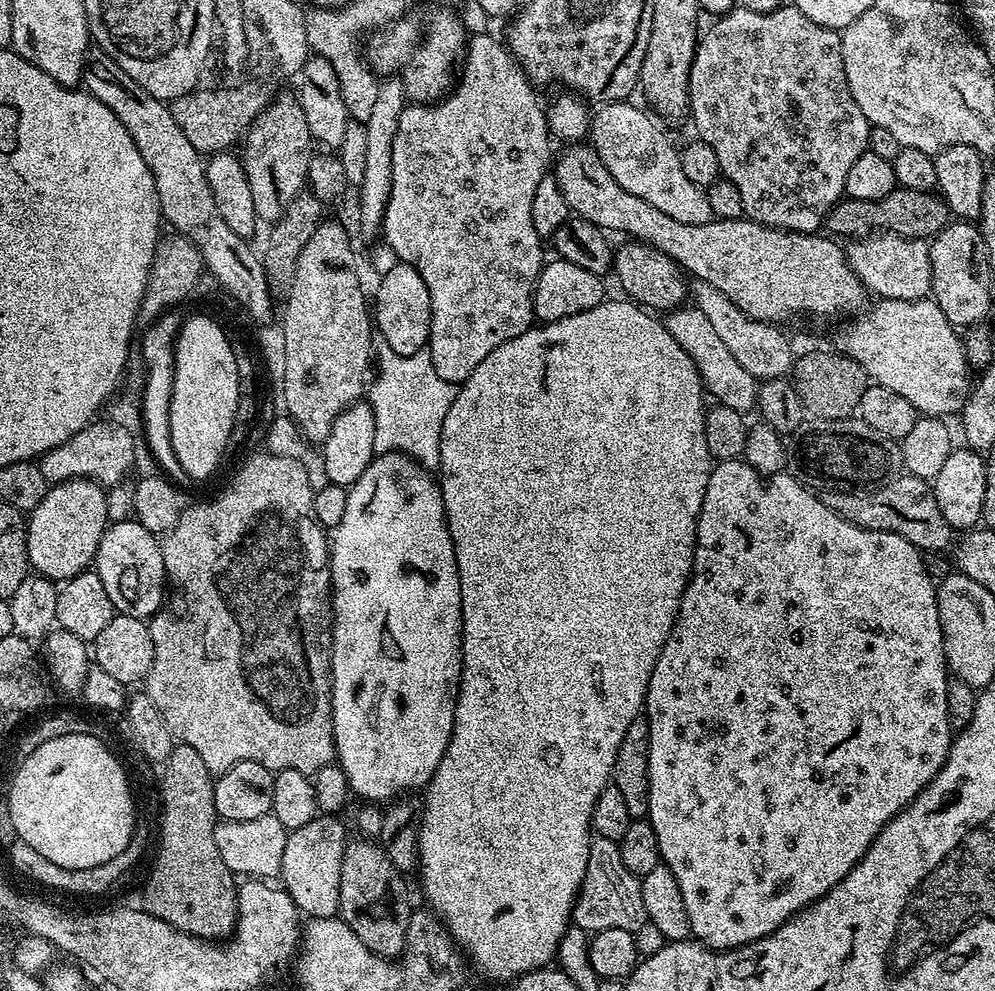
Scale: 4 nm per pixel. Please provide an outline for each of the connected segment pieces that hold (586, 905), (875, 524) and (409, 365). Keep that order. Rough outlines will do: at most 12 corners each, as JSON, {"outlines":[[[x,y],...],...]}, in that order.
{"outlines":[[[592,840],[573,925],[635,934],[640,879],[617,841]],[[901,474],[867,494],[828,490],[834,514],[944,552],[954,530],[932,485]],[[374,344],[376,453],[439,469],[457,385],[427,350]]]}

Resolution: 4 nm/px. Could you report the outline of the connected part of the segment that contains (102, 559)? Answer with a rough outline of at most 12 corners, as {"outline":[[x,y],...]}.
{"outline":[[134,518],[109,523],[94,571],[119,615],[164,604],[160,540]]}

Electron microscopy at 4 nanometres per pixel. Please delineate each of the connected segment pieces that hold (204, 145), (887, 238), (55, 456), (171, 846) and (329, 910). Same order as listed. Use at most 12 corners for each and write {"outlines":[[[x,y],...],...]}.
{"outlines":[[[264,80],[169,103],[201,154],[227,151],[275,94]],[[893,232],[847,245],[873,297],[922,300],[930,247]],[[97,418],[38,463],[49,486],[123,481],[136,464],[127,423]],[[177,743],[143,911],[200,940],[236,929],[213,773]],[[330,814],[289,831],[279,879],[294,906],[337,915],[346,836]]]}

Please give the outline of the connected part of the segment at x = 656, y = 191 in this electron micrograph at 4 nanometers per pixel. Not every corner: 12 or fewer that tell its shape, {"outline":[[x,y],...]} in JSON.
{"outline":[[604,102],[590,144],[614,182],[677,222],[713,219],[677,145],[632,102]]}

